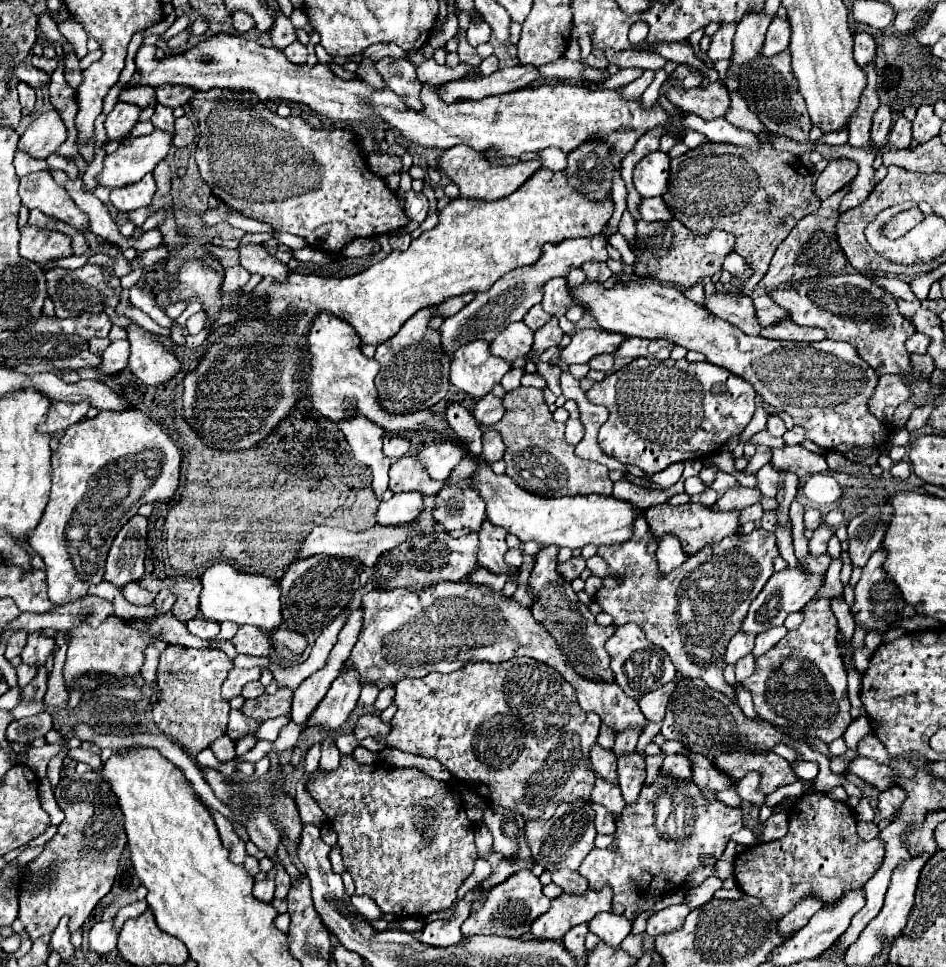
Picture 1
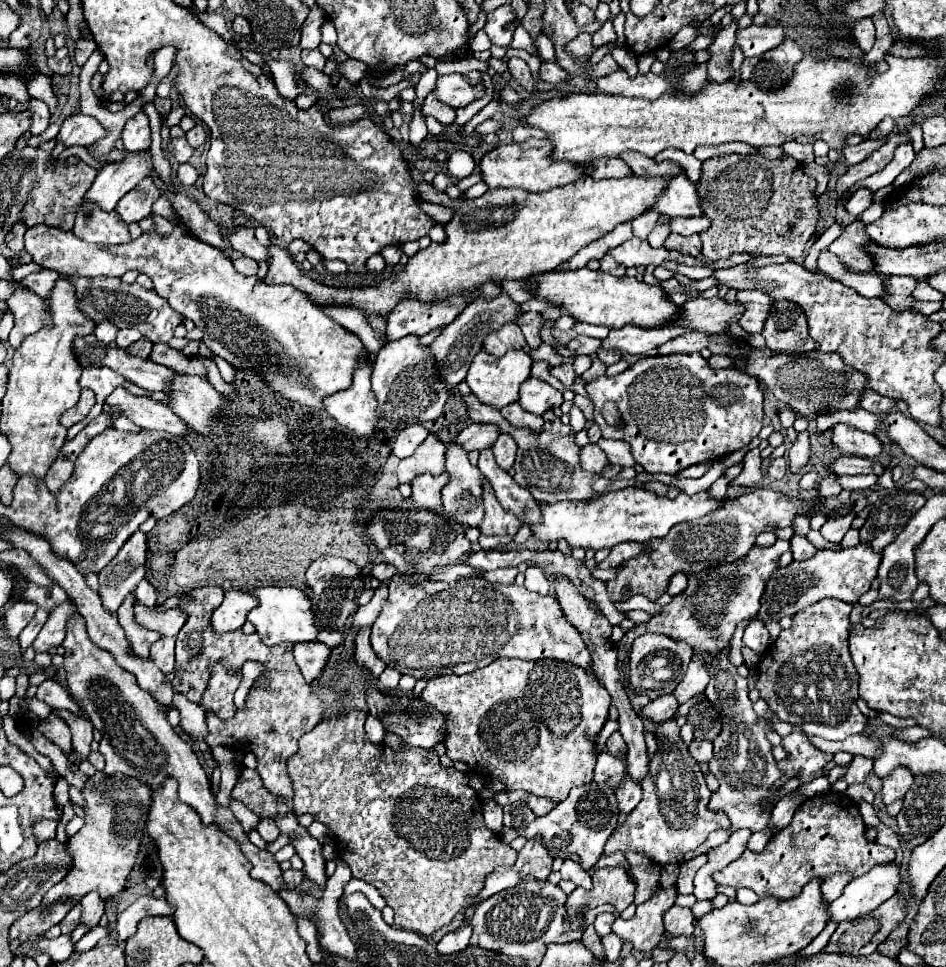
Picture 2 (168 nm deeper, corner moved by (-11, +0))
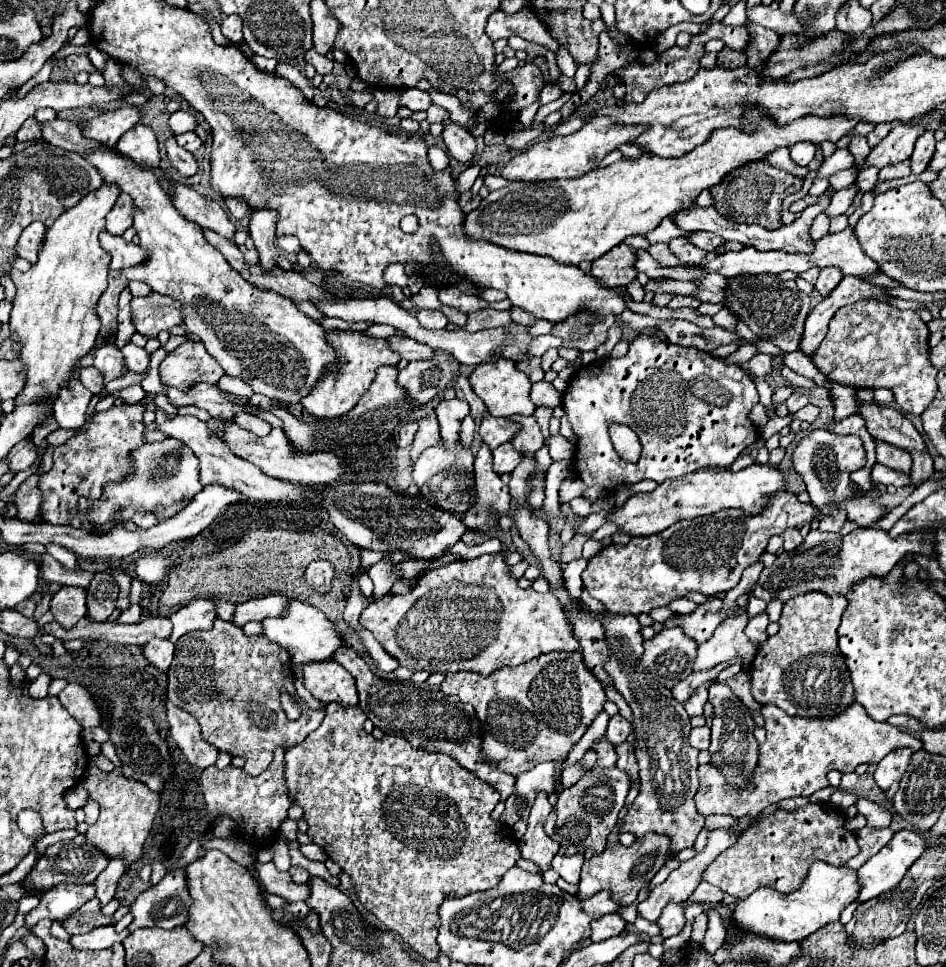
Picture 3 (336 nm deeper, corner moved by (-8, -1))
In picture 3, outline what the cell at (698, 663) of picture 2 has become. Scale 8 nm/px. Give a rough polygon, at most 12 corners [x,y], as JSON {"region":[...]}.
{"region":[[746,612],[728,616],[714,636],[698,646],[694,670],[740,656],[756,656],[744,634]]}

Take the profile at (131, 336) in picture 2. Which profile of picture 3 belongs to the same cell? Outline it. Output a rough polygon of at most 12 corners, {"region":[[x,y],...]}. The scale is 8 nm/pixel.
{"region":[[132,342],[122,348],[130,372],[144,374],[150,356]]}

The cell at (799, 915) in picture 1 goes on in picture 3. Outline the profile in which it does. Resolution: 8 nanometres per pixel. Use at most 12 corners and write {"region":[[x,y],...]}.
{"region":[[864,826],[858,834],[860,854],[846,868],[860,868],[894,832]]}

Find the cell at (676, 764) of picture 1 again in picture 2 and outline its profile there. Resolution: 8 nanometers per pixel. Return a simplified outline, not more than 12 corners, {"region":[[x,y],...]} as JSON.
{"region":[[691,741],[689,753],[701,767],[713,757],[709,741]]}

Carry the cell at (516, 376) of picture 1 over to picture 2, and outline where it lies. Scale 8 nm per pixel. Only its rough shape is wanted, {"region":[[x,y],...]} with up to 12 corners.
{"region":[[535,311],[523,313],[517,319],[527,345],[537,349],[541,339],[541,327],[547,321]]}

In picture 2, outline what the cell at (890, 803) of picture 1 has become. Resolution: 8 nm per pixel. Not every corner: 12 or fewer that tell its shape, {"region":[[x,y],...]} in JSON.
{"region":[[899,767],[883,781],[883,803],[907,795],[913,773]]}

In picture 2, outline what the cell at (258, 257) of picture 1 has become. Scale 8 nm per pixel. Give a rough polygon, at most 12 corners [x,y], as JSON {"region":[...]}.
{"region":[[253,227],[229,229],[233,249],[269,263],[269,249]]}

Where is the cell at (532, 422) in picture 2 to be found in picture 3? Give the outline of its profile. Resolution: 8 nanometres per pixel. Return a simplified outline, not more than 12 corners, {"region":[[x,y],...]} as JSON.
{"region":[[514,416],[520,432],[512,446],[520,454],[534,454],[544,436],[532,416]]}

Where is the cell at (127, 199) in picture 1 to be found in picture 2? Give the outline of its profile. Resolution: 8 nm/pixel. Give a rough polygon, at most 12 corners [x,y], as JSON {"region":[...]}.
{"region":[[153,177],[121,197],[115,211],[125,223],[151,215],[161,191]]}

